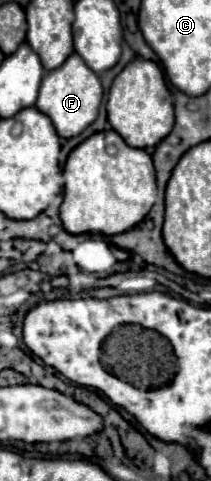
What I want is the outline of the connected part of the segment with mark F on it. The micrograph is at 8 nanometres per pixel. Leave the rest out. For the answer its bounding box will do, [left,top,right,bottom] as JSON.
[36,53,102,139]

